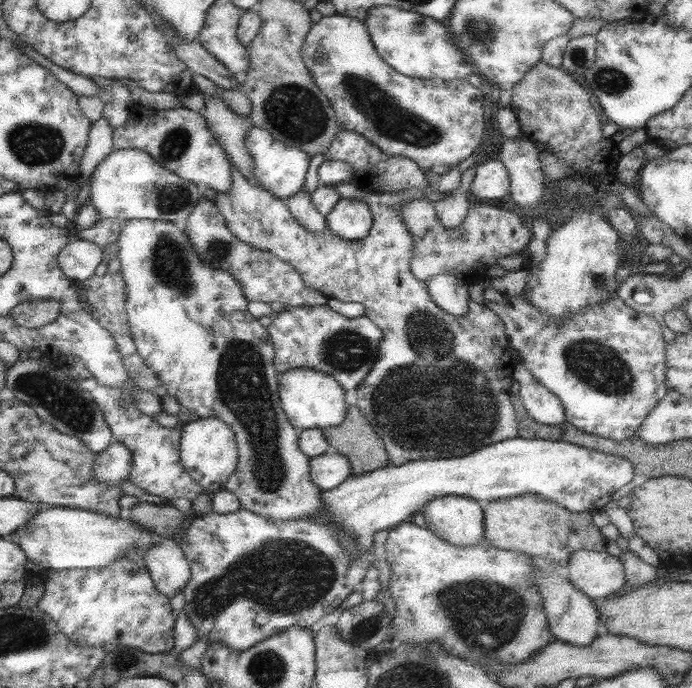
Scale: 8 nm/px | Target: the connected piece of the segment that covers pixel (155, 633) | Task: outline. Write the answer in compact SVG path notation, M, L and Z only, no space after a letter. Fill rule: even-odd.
M127 552L119 560L103 566L103 568L89 568L89 570L59 570L49 572L43 584L43 598L35 606L37 612L49 616L55 622L59 634L63 634L75 646L91 648L133 648L143 654L173 654L173 624L175 616L169 608L169 598L159 594L153 586L149 570L145 568L145 558L141 552Z

